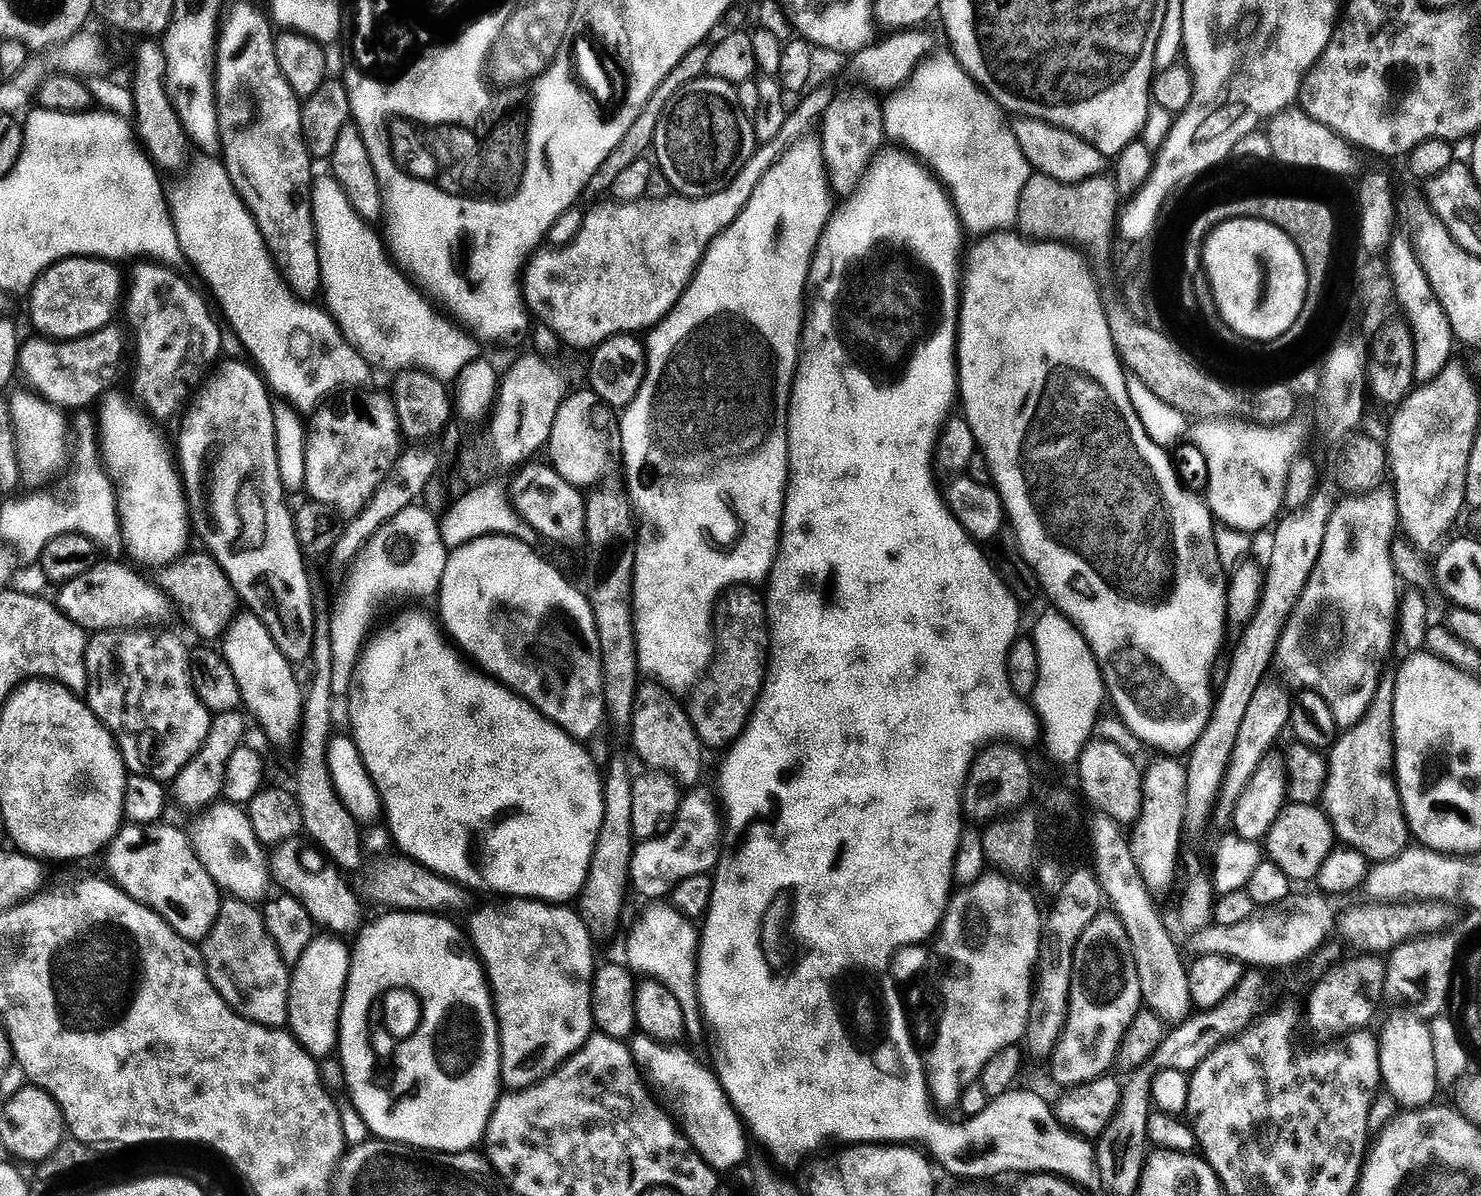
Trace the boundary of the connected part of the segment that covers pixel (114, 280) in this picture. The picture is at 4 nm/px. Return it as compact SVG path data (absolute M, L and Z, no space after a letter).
M74 256L47 268L30 289L28 312L39 335L53 341L82 339L107 329L116 312L120 272L115 263L99 258Z

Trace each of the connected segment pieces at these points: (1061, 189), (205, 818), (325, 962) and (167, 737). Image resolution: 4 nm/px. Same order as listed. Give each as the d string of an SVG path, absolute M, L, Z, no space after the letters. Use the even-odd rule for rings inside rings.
M1032 174L1032 177L1025 182L1024 189L1019 189L1018 192L1020 205L1016 218L1019 231L1025 237L1035 238L1040 242L1050 242L1050 228L1048 228L1050 224L1046 222L1050 216L1052 218L1058 216L1058 220L1062 220L1062 240L1074 242L1077 234L1084 234L1085 241L1090 232L1094 234L1096 246L1098 246L1100 236L1113 235L1118 209L1122 204L1122 197L1117 191L1115 179L1108 177L1107 180L1106 177L1107 175L1097 174L1091 180L1079 180L1076 184L1067 184L1049 176ZM1054 206L1058 206L1058 214Z
M217 802L203 809L198 819L200 821L190 828L192 849L198 854L202 866L206 866L210 878L214 878L221 893L248 904L263 901L269 895L268 884L270 888L273 883L270 856L265 845L255 836L247 811L238 804Z
M317 935L306 954L291 969L292 985L288 1003L288 1023L293 1036L311 1056L323 1058L337 1051L340 1043L340 1011L352 965L349 945L329 935Z
M128 627L97 631L89 639L88 649L84 652L84 664L88 667L86 703L116 739L129 773L172 782L206 742L213 713L196 693L192 680L193 653L190 648L188 652L183 638L176 632L139 632L136 629L139 627Z

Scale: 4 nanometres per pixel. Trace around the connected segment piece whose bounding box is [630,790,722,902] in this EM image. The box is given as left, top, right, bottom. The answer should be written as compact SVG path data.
M692 790L692 792L683 797L680 802L680 808L677 810L674 819L671 821L668 833L659 834L650 840L646 840L635 845L632 853L632 865L630 866L631 887L640 896L645 896L648 902L660 902L671 893L674 886L678 886L680 880L686 878L694 878L695 876L703 876L711 873L716 865L720 862L722 855L722 816L712 805L712 800L702 793L696 792L700 790Z

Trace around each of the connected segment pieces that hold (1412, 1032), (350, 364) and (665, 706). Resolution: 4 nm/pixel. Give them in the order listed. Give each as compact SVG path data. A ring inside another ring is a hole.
M1405 1009L1392 1013L1385 1020L1382 1030L1379 1029L1380 1074L1385 1089L1388 1088L1404 1109L1419 1110L1429 1107L1435 1101L1433 1098L1440 1087L1437 1082L1437 1067L1434 1066L1431 1027L1415 1011Z
M204 158L196 168L196 181L192 185L180 184L173 192L171 189L167 201L184 260L192 263L197 274L208 283L207 291L214 300L216 295L217 305L224 307L223 319L232 323L229 324L231 331L236 333L243 351L256 359L255 367L262 373L267 387L276 396L280 395L281 401L291 404L300 414L315 413L325 403L323 400L339 388L360 388L367 382L368 361L345 342L336 321L323 307L315 308L315 303L301 300L288 287L258 230L256 219L242 202L227 168L219 159Z
M649 683L649 688L641 687L638 692L638 703L632 715L630 739L636 747L636 756L648 768L653 768L653 773L667 774L680 786L696 786L700 780L700 763L704 760L705 749L700 743L700 735L694 730L689 709L679 704L673 693L661 688L658 684Z

